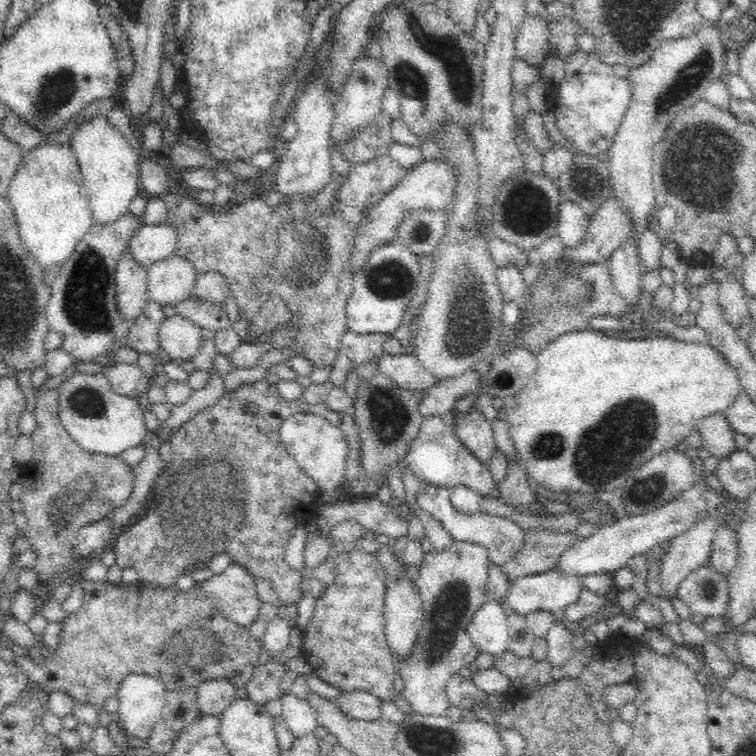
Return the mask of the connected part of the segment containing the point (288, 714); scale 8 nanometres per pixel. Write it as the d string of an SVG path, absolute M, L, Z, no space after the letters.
M288 693L281 698L283 706L283 722L287 724L294 739L302 739L307 735L314 735L318 723L318 714L307 703Z

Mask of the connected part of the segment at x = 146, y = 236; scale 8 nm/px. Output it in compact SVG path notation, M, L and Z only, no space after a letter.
M168 222L156 226L144 225L129 241L132 257L142 267L148 268L151 264L176 255L180 242L178 233Z

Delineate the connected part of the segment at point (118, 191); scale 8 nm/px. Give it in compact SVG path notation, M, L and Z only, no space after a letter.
M98 113L77 126L68 145L79 164L89 207L97 224L108 224L128 212L134 196L144 194L138 163L138 150L127 141L123 132L114 126L106 115Z

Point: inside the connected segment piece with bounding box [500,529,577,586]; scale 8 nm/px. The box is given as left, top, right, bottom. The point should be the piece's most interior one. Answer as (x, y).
(543, 549)

